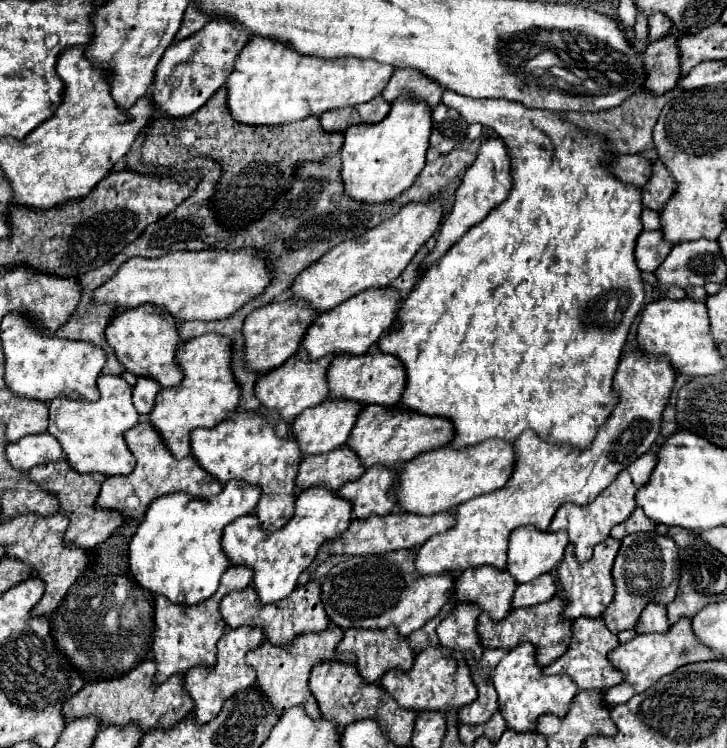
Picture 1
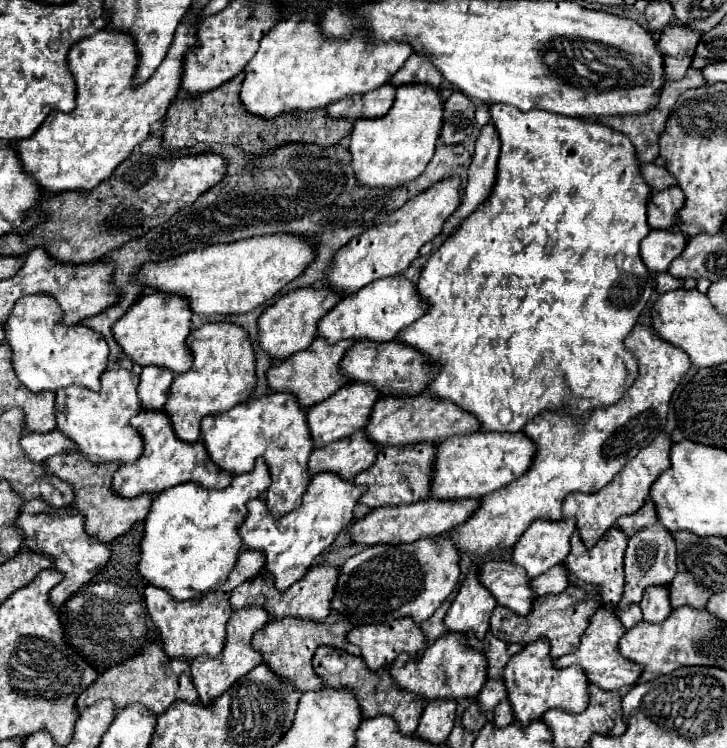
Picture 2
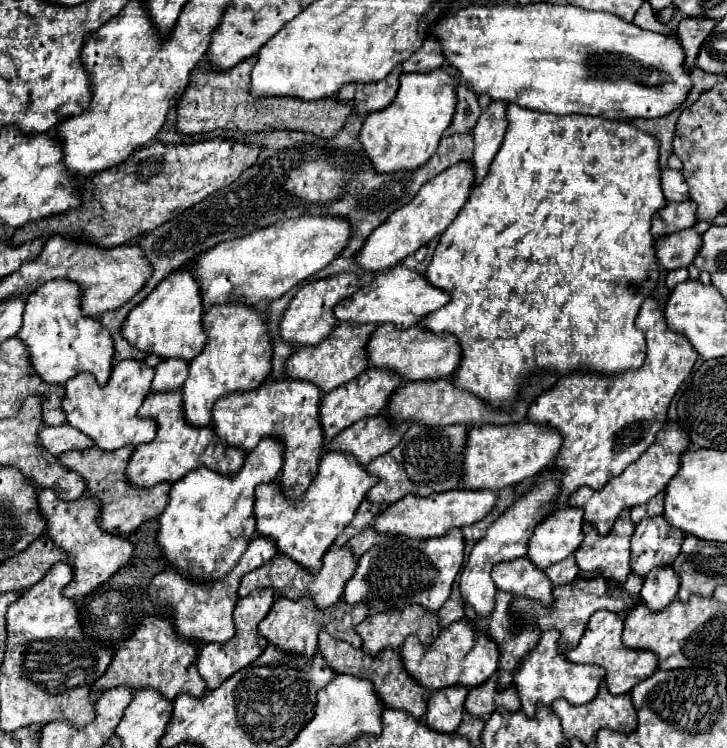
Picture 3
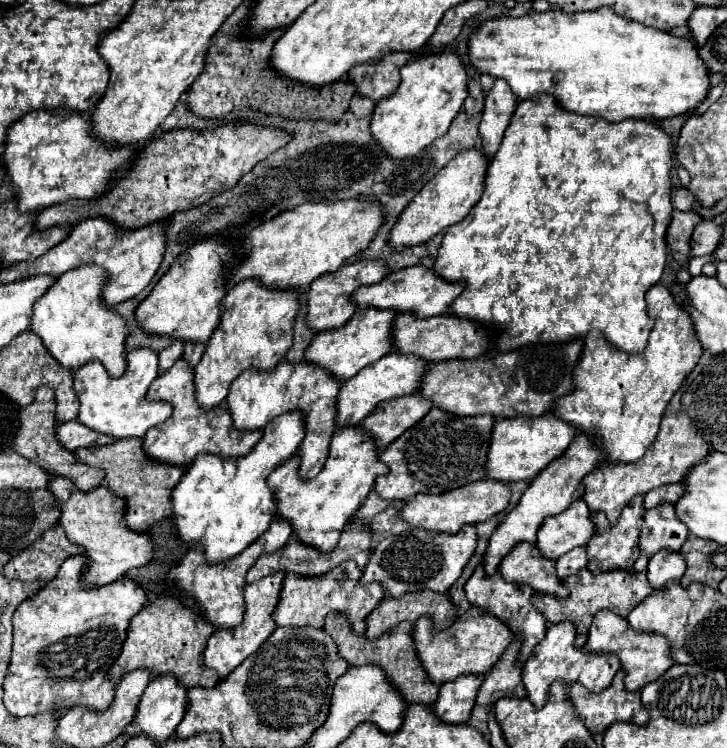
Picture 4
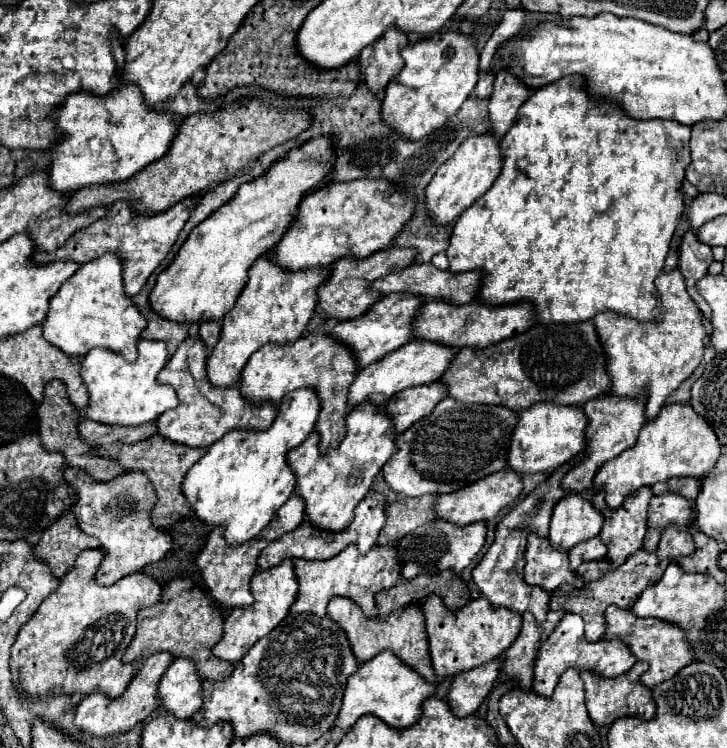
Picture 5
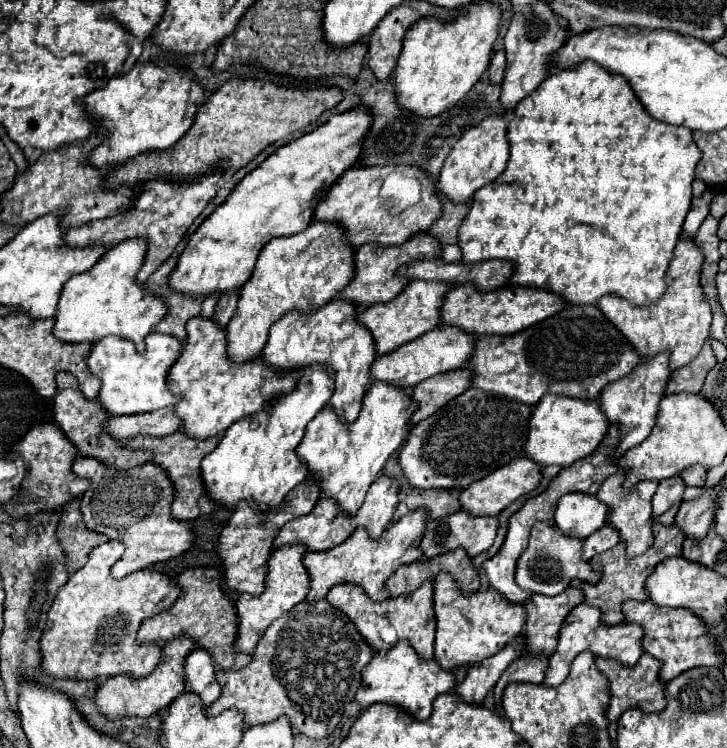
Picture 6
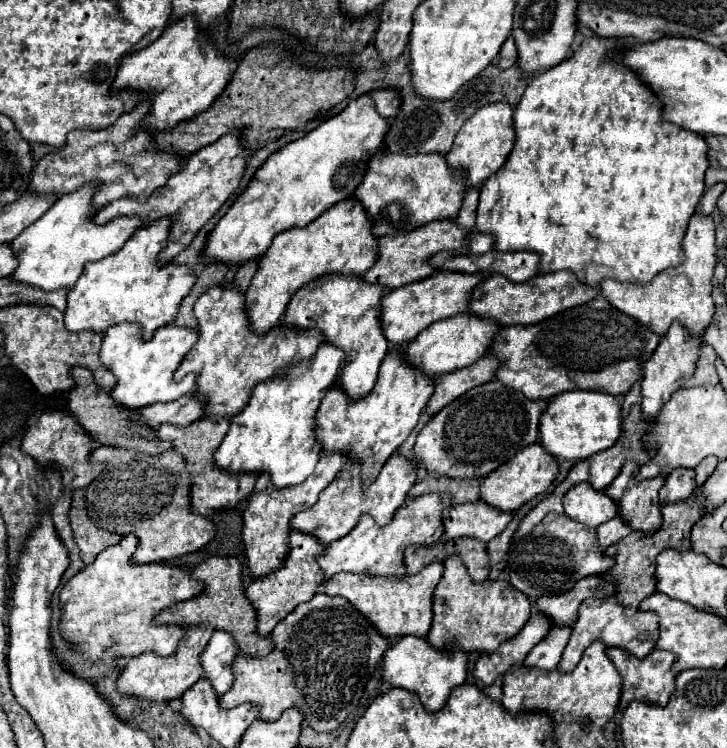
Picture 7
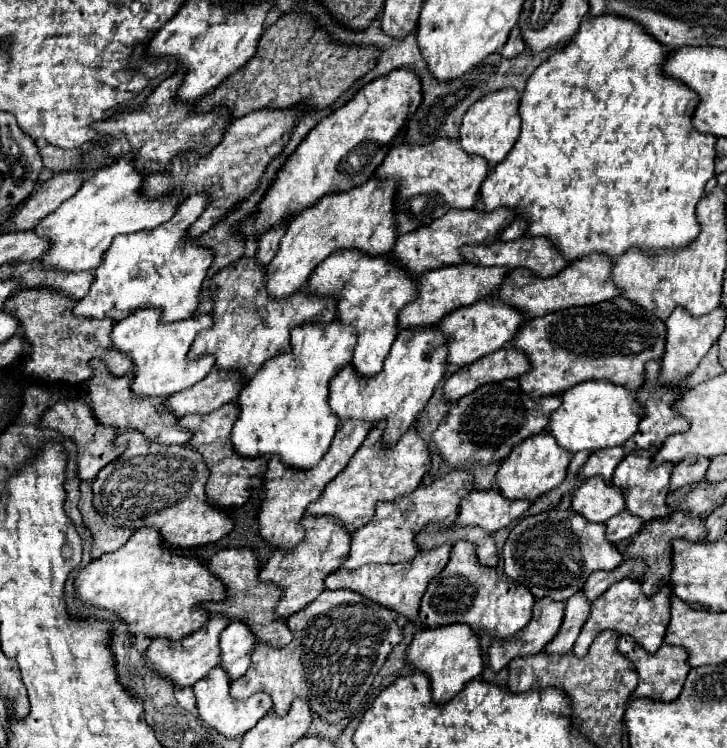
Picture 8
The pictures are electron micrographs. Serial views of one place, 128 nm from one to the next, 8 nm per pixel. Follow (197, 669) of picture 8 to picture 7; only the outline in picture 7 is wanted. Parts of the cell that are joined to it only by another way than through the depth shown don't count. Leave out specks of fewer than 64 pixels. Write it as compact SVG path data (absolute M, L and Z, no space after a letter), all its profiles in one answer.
M192 626L186 630L184 638L180 640L178 648L174 654L162 658L162 656L152 656L152 652L146 652L144 656L132 658L124 670L120 672L118 680L116 680L116 690L122 696L134 696L134 698L144 698L148 702L170 702L174 698L180 698L194 682L198 682L202 678L202 668L198 662L200 652L206 648L210 636L212 636L212 628L200 628L200 626Z

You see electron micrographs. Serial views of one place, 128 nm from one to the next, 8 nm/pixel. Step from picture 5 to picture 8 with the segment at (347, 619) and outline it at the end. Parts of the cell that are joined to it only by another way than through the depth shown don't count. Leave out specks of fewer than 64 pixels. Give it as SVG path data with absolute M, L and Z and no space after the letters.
M442 544L440 548L434 548L434 550L428 550L428 552L418 552L416 558L408 564L392 564L392 566L390 564L384 564L384 566L372 564L372 566L364 566L364 568L358 568L358 570L340 568L340 570L328 574L324 584L326 584L328 590L348 588L352 592L358 592L360 596L364 596L368 600L376 600L380 606L394 612L396 618L406 618L406 620L414 622L420 614L420 602L422 602L422 596L426 592L426 586L448 564L450 548L452 548L450 544Z

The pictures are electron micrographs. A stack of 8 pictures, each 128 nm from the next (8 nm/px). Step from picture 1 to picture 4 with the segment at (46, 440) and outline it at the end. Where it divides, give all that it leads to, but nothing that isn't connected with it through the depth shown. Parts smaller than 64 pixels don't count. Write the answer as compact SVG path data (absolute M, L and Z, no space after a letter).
M78 420L62 422L56 428L56 440L60 442L62 448L70 452L82 446L104 446L104 444L114 442L114 440L108 440L108 436L100 436L98 432L92 432L90 428L84 428L84 424L80 424Z

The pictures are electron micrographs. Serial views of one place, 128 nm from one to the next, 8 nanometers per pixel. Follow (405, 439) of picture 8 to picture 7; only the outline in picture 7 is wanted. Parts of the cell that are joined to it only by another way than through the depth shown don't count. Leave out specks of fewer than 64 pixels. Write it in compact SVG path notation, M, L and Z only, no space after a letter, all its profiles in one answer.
M392 454L390 460L384 464L382 472L378 474L378 478L374 480L374 484L370 484L368 490L362 490L360 476L356 476L356 468L352 468L352 464L346 464L346 468L332 480L332 484L324 488L318 502L290 520L290 530L310 534L318 538L320 544L328 546L330 542L344 538L358 524L362 514L370 514L378 526L386 526L392 520L394 512L406 502L406 494L416 478L414 468L416 468L414 462L406 460L400 454Z

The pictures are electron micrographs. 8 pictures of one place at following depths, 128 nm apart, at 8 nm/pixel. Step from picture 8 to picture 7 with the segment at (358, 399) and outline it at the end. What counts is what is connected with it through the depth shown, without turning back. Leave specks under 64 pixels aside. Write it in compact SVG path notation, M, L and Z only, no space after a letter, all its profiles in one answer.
M392 348L380 366L376 386L372 388L368 398L358 400L356 404L348 404L348 400L340 396L340 388L334 386L328 390L316 414L316 444L322 452L340 452L348 456L350 462L358 462L362 486L368 488L380 474L386 460L418 424L418 418L428 404L430 394L432 378L408 368L402 362L402 348Z

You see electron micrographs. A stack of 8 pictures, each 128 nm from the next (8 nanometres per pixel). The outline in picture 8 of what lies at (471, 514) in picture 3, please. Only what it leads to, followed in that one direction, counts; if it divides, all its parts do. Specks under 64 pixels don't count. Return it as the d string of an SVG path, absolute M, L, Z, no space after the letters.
M540 432L540 436L532 436L532 440L524 440L520 448L514 448L510 456L500 464L500 470L496 472L496 484L504 498L508 500L528 500L534 502L542 494L556 488L568 470L570 464L570 452L564 452L564 448L556 448L556 440L548 436L548 432Z

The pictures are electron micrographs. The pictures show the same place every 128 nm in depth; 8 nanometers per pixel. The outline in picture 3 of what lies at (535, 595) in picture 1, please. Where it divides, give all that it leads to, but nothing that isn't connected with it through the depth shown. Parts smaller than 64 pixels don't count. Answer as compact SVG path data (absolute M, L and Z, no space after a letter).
M568 556L562 562L554 564L552 568L546 568L544 572L546 572L552 586L566 586L576 578L578 568L576 568L576 562L572 560L572 556Z

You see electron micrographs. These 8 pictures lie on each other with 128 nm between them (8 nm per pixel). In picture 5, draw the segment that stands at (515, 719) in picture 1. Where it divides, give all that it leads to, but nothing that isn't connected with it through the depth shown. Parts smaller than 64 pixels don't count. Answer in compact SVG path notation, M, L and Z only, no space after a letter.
M566 614L536 654L532 690L540 696L552 696L560 674L568 668L576 668L580 672L588 670L588 672L594 672L594 674L604 676L604 678L614 678L614 676L620 676L624 672L628 672L634 666L634 662L636 662L636 658L626 650L624 642L618 642L618 640L612 640L612 642L606 642L606 640L584 642L582 618L576 616L576 614Z

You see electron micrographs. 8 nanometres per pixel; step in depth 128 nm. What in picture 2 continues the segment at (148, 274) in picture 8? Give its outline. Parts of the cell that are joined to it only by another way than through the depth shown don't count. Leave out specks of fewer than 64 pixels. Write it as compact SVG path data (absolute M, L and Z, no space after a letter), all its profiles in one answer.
M44 294L20 298L4 324L6 342L12 348L12 364L18 380L32 392L56 392L66 386L100 390L100 374L106 370L108 344L92 328L64 326L58 304Z

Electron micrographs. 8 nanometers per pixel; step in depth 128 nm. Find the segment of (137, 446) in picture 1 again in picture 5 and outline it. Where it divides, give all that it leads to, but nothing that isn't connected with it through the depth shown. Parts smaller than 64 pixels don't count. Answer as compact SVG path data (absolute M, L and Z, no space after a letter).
M198 336L186 338L176 354L166 362L166 368L160 370L158 382L172 386L178 394L180 404L178 408L164 412L164 416L156 420L158 434L182 446L208 448L214 442L222 440L230 430L268 430L274 422L276 408L244 408L244 402L240 400L240 392L236 392L236 388L212 388L212 384L208 384L208 378L204 376L206 358L208 350L204 348L202 340Z

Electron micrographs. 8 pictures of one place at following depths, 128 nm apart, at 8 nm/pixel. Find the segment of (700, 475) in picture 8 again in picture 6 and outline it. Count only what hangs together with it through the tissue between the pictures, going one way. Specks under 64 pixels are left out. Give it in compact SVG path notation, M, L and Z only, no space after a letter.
M674 476L672 480L664 480L660 482L656 494L652 496L652 508L654 508L654 514L664 514L668 512L672 506L680 506L682 504L682 494L684 494L686 486L684 482Z

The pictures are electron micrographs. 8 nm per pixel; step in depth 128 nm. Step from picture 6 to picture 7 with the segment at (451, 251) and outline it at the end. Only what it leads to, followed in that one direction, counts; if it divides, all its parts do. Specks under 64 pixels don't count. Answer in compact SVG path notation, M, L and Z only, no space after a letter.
M482 233L469 234L469 253L470 254L484 254L492 250L494 244L494 236Z

